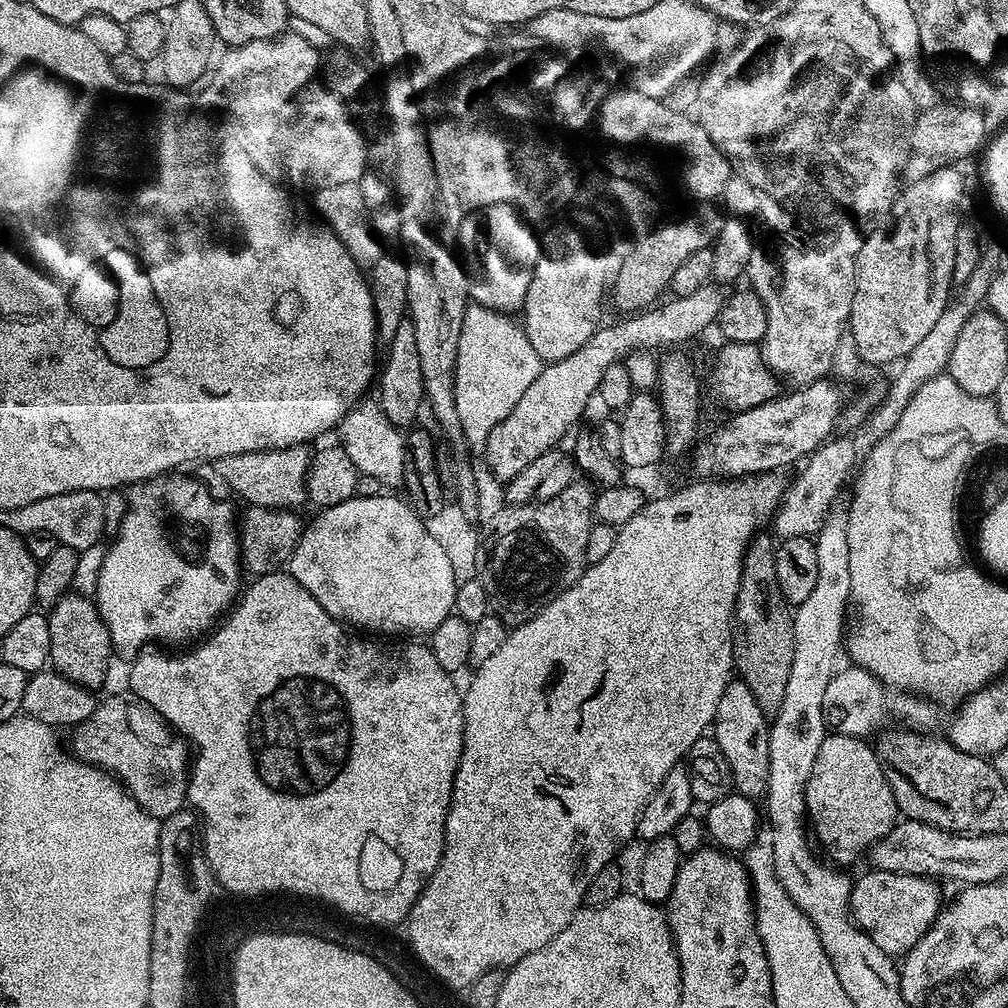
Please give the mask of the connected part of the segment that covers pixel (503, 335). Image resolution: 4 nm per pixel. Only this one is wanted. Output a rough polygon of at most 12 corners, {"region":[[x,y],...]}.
{"region":[[469,303],[456,405],[469,445],[542,367],[511,315]]}

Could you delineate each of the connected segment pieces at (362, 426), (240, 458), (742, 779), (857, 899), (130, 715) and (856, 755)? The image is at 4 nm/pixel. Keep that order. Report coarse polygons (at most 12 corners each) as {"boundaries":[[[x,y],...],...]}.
{"boundaries":[[[375,400],[340,419],[339,447],[361,477],[404,483],[405,433]],[[305,445],[234,454],[220,476],[249,505],[299,509]],[[739,678],[710,732],[739,795],[768,791],[769,717]],[[855,877],[852,920],[903,957],[940,917],[940,884]],[[112,696],[71,733],[163,822],[188,798],[190,748],[146,702]],[[825,735],[804,784],[811,835],[836,866],[898,821],[875,747]]]}

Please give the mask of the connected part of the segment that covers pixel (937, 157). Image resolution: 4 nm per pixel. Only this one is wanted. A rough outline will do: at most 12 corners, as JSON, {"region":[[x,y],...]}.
{"region":[[937,102],[917,115],[909,181],[977,155],[984,112]]}

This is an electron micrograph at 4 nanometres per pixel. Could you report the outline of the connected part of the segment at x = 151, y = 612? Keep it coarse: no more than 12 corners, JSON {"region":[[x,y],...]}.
{"region":[[131,485],[96,572],[117,653],[188,646],[241,591],[237,525]]}

